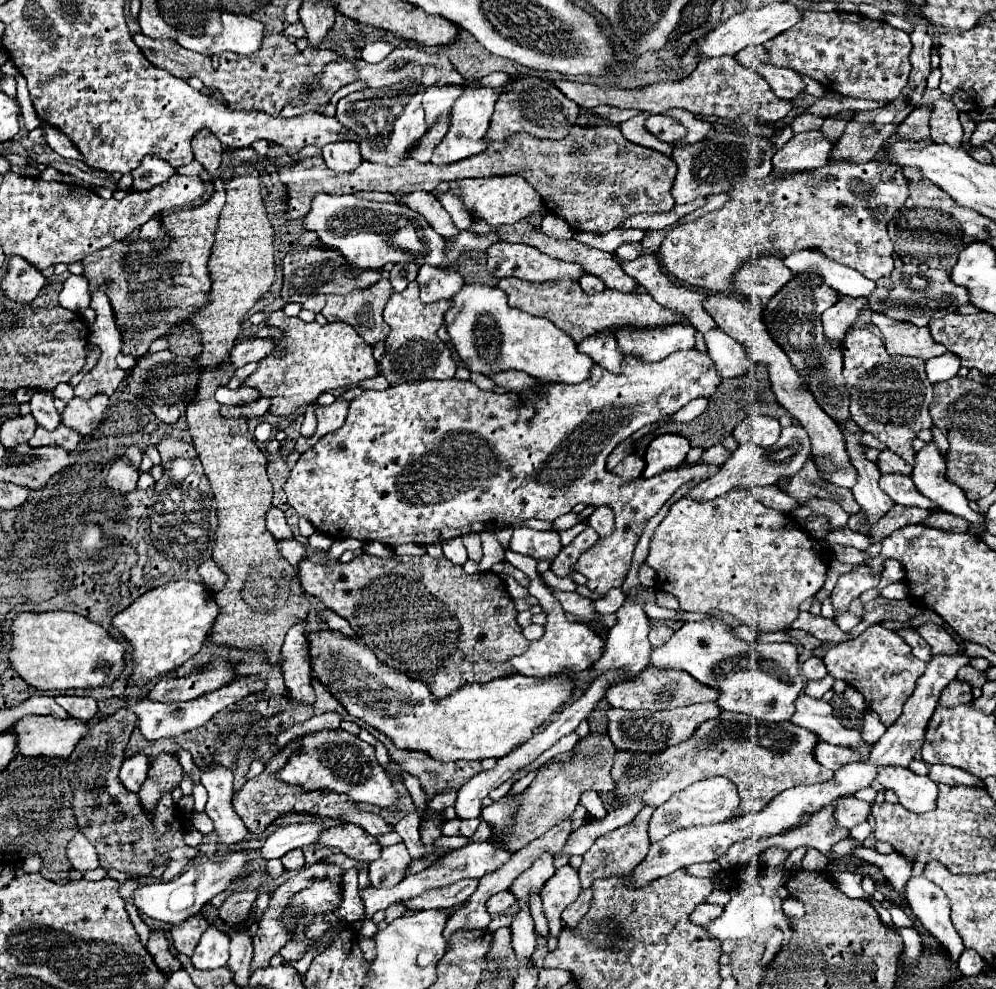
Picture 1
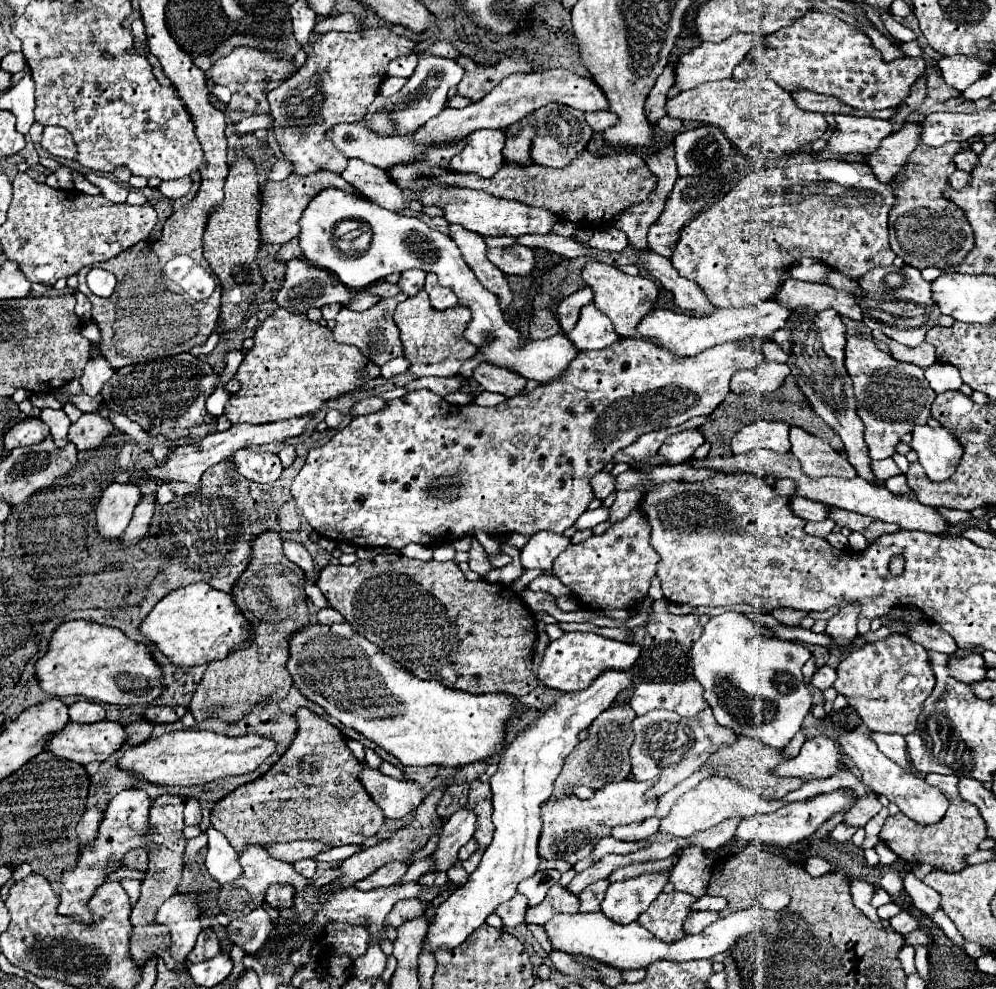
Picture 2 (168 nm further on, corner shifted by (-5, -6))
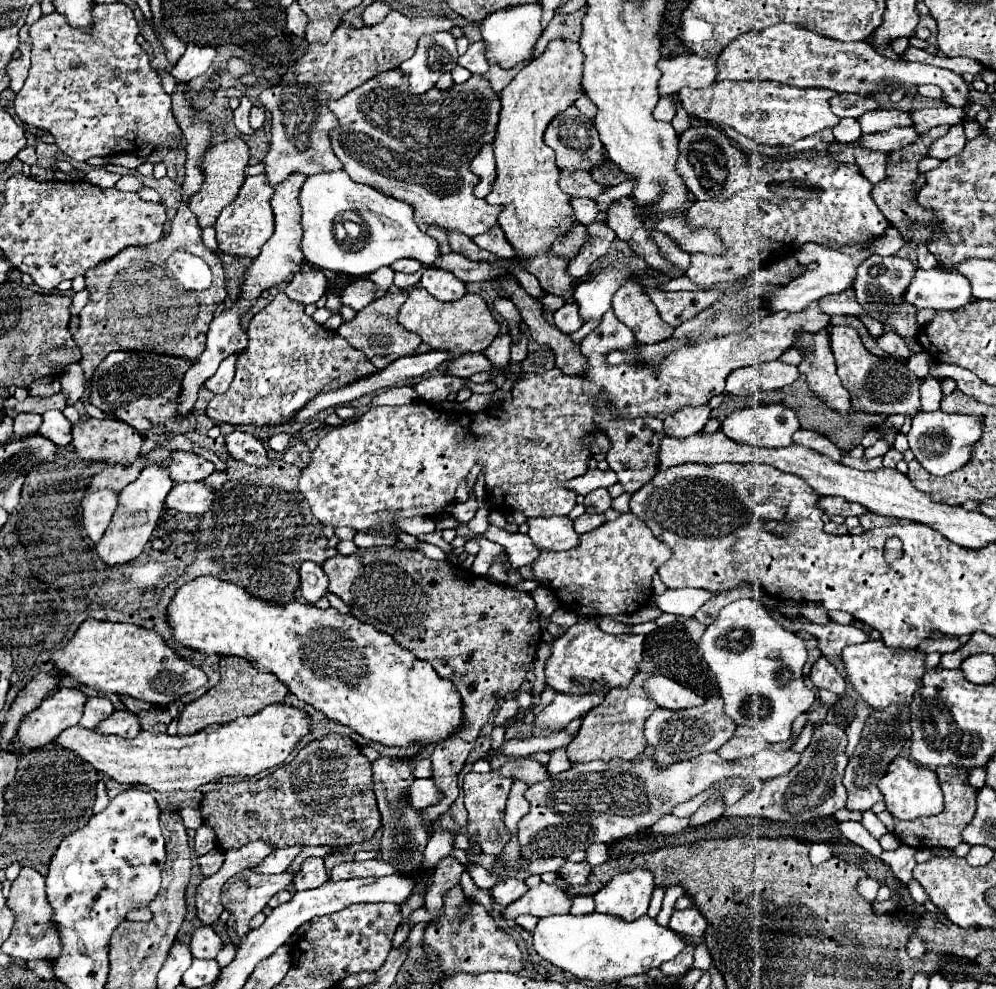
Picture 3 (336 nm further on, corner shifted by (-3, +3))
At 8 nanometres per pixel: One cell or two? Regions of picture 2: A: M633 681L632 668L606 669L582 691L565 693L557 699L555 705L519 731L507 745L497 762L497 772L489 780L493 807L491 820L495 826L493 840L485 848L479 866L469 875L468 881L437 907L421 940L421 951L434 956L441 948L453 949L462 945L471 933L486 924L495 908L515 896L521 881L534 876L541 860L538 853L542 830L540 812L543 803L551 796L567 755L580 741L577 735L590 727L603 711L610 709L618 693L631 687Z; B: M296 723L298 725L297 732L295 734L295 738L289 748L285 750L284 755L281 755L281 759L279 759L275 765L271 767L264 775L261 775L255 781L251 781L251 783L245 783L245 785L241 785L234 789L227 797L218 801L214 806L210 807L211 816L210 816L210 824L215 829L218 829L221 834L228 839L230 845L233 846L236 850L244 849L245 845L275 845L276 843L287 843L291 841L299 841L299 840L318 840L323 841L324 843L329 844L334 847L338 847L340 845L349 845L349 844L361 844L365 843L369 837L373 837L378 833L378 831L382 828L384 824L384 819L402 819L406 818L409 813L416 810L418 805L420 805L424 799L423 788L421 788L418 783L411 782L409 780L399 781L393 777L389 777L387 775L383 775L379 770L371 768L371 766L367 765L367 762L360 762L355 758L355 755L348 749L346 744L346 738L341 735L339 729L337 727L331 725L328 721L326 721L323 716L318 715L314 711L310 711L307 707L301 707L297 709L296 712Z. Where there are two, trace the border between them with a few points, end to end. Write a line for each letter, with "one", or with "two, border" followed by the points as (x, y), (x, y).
A: one
B: two, border (361, 762), (357, 774), (358, 780), (368, 796), (380, 808), (384, 818)

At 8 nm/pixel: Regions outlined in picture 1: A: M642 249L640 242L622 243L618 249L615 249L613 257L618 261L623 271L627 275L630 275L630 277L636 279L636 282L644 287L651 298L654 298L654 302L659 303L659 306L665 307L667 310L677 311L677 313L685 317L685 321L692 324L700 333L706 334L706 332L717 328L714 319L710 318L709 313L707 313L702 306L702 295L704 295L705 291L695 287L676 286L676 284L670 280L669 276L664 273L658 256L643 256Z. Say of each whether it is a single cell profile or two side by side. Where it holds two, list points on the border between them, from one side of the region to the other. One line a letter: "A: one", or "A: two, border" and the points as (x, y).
A: two, border (615, 251), (621, 258), (626, 260), (642, 256)

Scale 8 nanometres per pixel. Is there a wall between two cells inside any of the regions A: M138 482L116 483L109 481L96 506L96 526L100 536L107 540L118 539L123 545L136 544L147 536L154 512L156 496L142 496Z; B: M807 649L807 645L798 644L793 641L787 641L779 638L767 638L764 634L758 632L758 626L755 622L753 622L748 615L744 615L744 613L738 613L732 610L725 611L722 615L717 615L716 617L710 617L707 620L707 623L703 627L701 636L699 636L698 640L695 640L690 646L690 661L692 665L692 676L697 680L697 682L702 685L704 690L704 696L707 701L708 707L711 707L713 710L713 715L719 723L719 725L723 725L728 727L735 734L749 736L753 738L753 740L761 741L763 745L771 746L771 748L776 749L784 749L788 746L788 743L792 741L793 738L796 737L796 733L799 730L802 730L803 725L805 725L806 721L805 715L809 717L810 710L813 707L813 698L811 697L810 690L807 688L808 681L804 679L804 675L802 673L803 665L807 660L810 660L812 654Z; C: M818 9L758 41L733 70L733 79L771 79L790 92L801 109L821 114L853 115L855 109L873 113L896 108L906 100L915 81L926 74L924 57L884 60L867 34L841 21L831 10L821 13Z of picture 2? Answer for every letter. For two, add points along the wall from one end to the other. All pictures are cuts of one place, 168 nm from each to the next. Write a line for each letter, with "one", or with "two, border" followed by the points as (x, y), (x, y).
A: two, border (142, 496), (135, 506), (127, 526), (117, 538)
B: one
C: two, border (790, 92), (806, 89), (836, 96), (854, 109)

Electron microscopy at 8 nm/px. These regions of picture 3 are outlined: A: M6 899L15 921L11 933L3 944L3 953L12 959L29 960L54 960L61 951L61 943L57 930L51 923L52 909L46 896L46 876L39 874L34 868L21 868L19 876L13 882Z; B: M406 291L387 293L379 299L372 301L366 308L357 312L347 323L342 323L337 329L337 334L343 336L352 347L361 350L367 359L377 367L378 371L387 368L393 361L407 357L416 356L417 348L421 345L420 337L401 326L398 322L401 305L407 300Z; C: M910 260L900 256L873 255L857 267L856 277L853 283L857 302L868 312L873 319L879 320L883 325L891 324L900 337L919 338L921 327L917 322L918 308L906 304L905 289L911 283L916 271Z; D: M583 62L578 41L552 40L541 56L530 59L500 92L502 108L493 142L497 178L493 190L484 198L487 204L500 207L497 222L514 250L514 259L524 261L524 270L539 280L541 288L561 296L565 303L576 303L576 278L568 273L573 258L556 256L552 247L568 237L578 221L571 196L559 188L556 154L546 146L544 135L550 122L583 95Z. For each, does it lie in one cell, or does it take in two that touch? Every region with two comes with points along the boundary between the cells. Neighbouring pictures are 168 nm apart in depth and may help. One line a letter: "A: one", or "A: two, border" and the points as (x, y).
A: one
B: one
C: one
D: one

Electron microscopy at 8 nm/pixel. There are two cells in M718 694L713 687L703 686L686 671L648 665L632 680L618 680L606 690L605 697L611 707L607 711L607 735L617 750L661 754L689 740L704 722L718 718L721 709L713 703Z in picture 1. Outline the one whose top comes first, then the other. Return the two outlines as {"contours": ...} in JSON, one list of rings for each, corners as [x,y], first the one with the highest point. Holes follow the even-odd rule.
{"contours":[[[[648,665],[632,680],[616,681],[615,685],[608,687],[605,697],[611,708],[659,711],[685,707],[685,705],[713,702],[718,698],[718,694],[718,691],[713,687],[703,686],[686,671]]],[[[713,702],[697,703],[677,707],[674,709],[650,710],[622,710],[610,708],[607,711],[607,735],[610,736],[617,750],[631,752],[631,754],[661,754],[689,740],[704,722],[718,718],[721,709]]]]}

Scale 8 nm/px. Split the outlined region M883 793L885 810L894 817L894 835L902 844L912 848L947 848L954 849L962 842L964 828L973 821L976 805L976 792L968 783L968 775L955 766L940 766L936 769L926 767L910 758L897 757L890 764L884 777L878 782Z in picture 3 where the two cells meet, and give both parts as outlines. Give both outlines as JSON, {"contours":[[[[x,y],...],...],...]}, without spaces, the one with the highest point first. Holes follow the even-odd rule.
{"contours":[[[[895,758],[884,777],[878,782],[878,788],[883,793],[887,807],[885,810],[894,819],[913,821],[916,818],[936,816],[944,810],[944,793],[936,769],[919,764],[913,759]]],[[[949,765],[937,767],[936,773],[944,793],[944,810],[936,816],[916,818],[913,821],[894,819],[894,835],[902,844],[908,844],[912,848],[954,849],[962,842],[961,834],[975,816],[976,792],[968,783],[968,775],[961,768]]]]}

